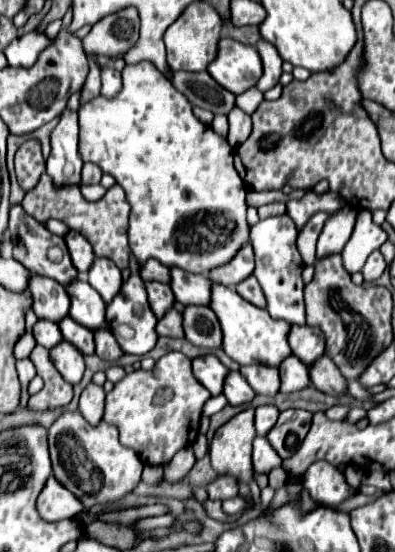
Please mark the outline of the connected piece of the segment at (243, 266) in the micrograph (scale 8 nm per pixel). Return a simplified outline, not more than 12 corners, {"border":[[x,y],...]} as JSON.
{"border":[[244,245],[230,263],[216,267],[208,279],[234,287],[254,269],[252,247]]}

